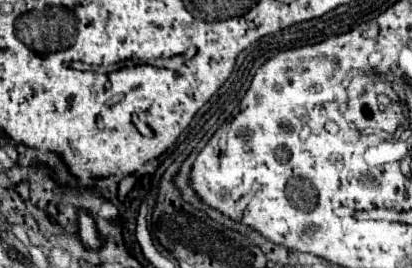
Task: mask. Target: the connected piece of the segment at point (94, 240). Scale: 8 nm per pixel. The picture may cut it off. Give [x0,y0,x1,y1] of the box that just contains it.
[79,211,101,249]

